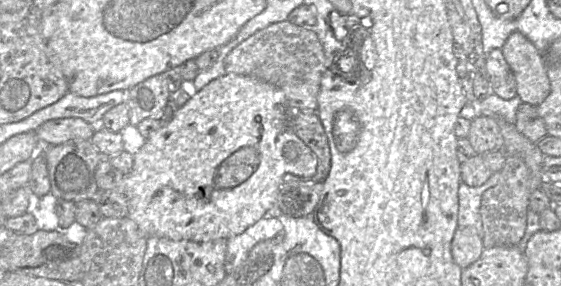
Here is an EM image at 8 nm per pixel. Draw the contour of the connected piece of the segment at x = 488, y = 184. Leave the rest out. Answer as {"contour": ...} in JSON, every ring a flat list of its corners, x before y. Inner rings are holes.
{"contour":[[500,171,492,173,490,178,479,187,471,187,461,182,458,190,458,227,473,227,483,237,480,205,483,193,494,187,500,179]]}

